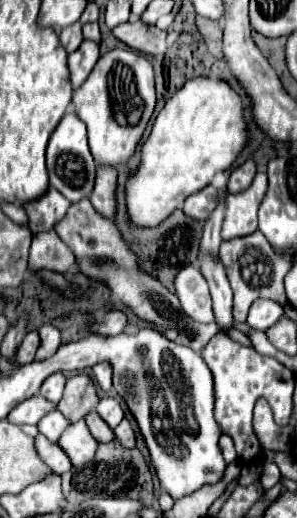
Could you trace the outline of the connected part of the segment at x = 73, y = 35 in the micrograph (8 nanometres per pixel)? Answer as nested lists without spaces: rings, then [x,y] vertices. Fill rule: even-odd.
[[[77,21],[75,25],[69,25],[69,27],[61,29],[59,37],[61,37],[61,43],[65,45],[65,49],[67,49],[69,53],[73,53],[73,51],[81,45],[81,41],[83,41],[83,35],[81,35],[81,23]]]

